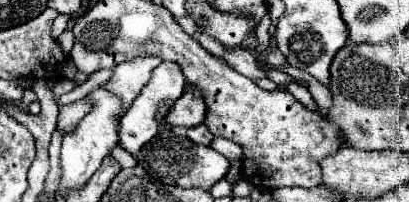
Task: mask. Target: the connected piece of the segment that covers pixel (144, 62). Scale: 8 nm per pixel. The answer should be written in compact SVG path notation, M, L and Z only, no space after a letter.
M146 55L146 57L136 57L126 63L120 63L114 69L114 77L108 81L108 91L112 91L112 95L120 95L120 101L124 103L120 115L124 115L128 107L132 107L134 99L140 95L142 87L148 83L152 69L160 63L162 63L160 57Z

